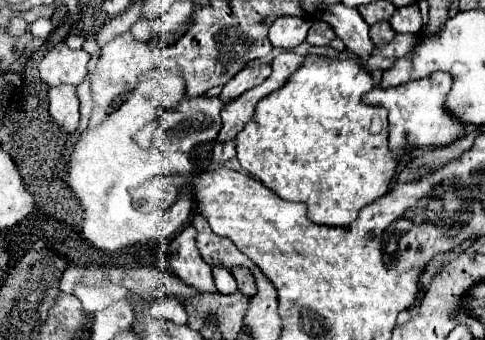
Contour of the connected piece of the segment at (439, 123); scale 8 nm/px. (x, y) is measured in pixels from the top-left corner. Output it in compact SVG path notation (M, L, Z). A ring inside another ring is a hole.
M435 72L427 78L411 80L401 86L373 86L367 94L363 94L363 102L367 106L383 106L389 112L389 150L397 160L401 160L409 150L445 148L465 136L469 124L445 108L451 82L453 78L447 72Z

